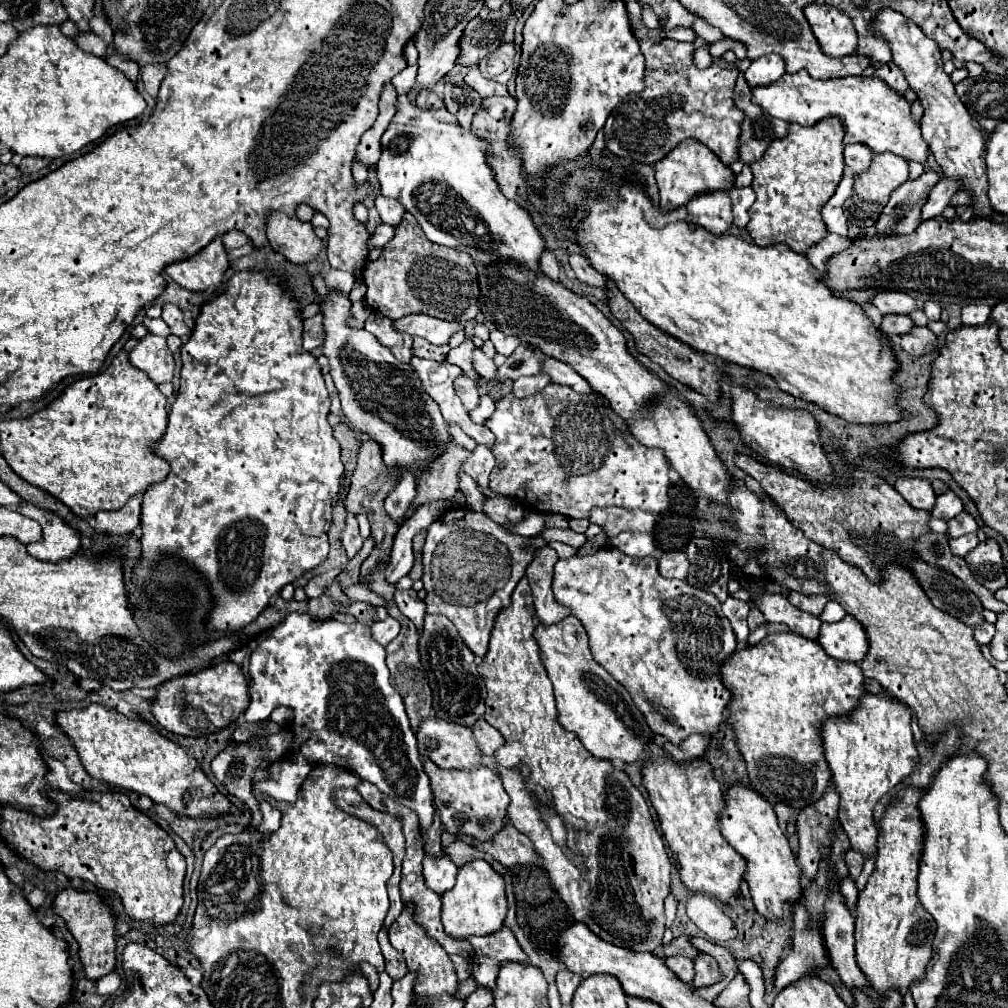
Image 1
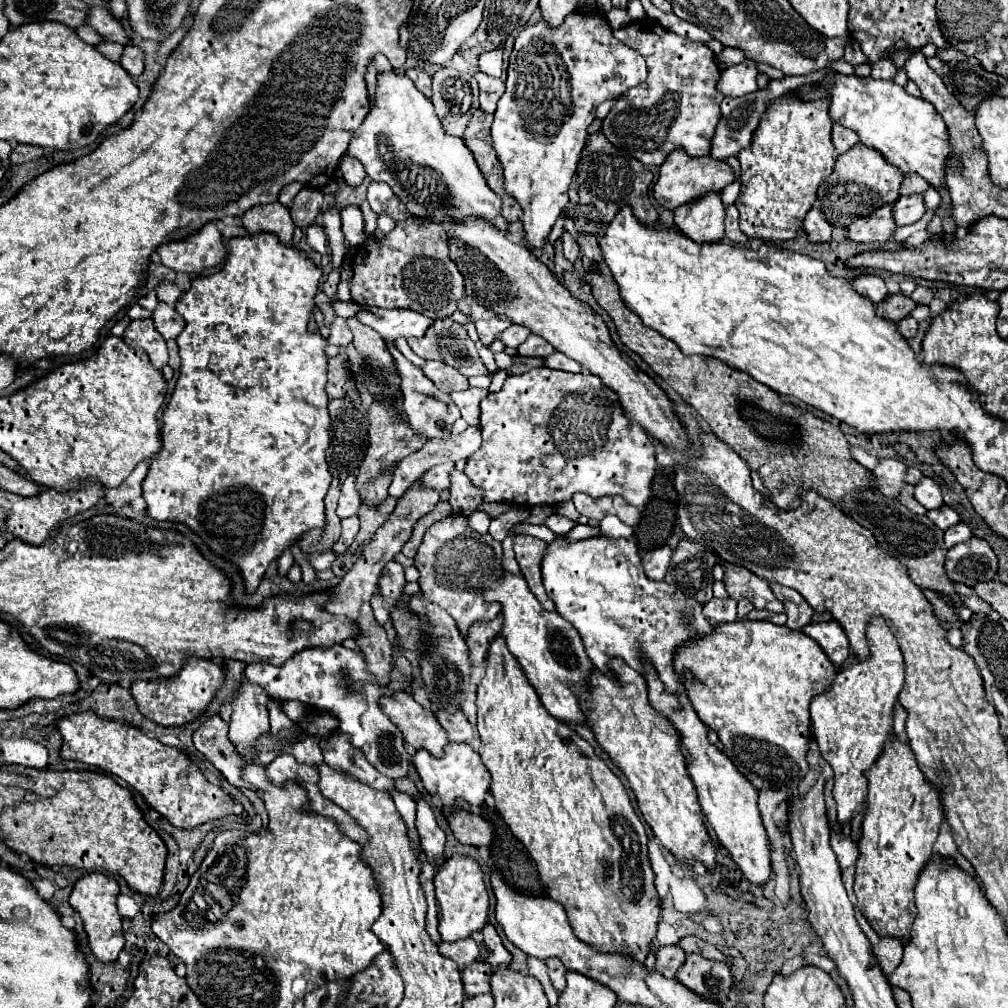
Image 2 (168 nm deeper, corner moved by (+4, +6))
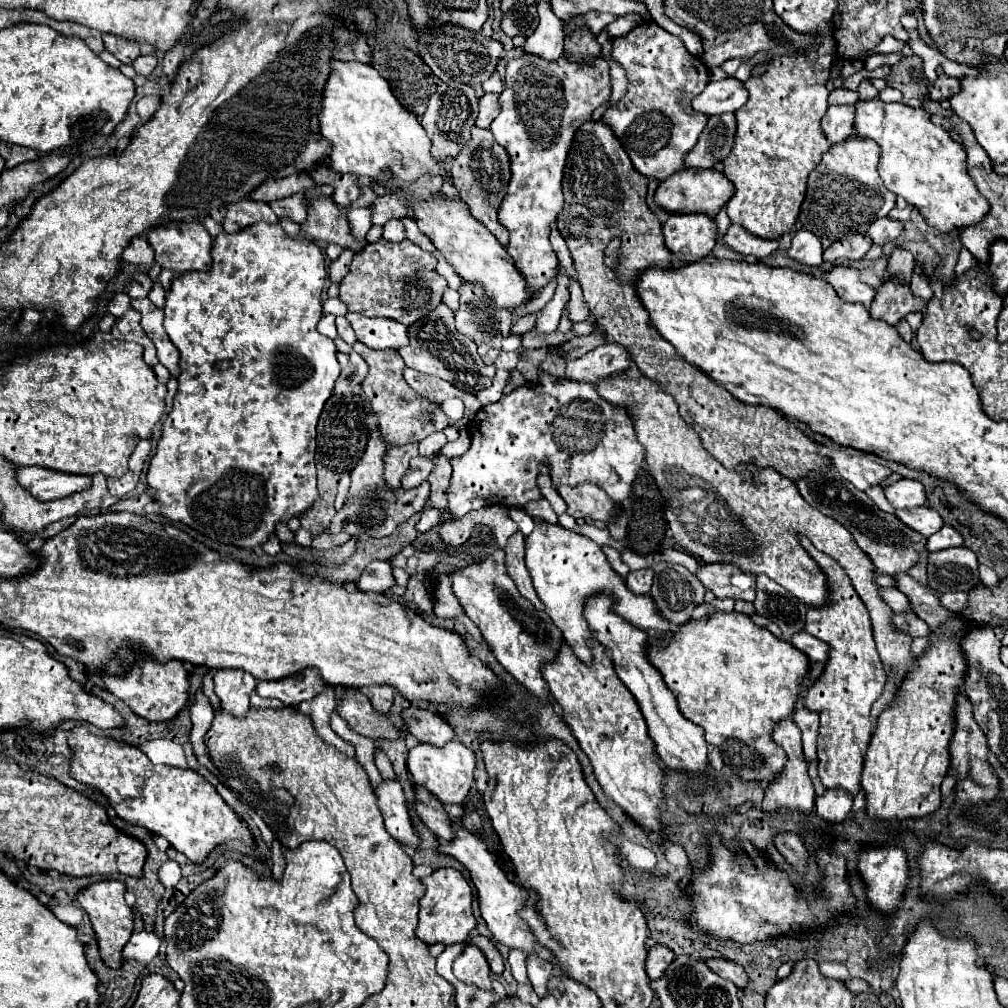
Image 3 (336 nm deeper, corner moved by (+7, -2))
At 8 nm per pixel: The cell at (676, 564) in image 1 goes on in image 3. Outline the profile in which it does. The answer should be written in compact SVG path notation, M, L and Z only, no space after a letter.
M639 569L639 571L631 571L625 581L627 581L627 587L631 591L635 591L637 595L647 595L651 591L651 585L653 585L653 577L655 577L655 571L653 569Z

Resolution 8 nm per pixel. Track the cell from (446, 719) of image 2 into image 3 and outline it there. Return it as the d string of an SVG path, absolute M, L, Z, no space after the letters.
M409 707L403 711L403 721L407 725L407 731L415 735L421 743L443 747L455 739L453 727L433 711Z

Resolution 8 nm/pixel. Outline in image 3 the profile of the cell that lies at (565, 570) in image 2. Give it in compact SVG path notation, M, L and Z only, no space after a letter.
M539 519L535 521L537 525L533 533L525 539L525 565L531 573L539 599L545 603L545 611L561 629L567 645L583 663L593 661L591 647L587 645L587 641L593 639L593 631L583 617L583 607L585 599L597 593L607 593L613 599L613 611L637 629L645 629L647 635L651 635L653 639L669 639L675 633L673 625L663 619L655 601L649 595L637 595L629 591L629 587L625 587L625 579L617 571L613 571L597 543L561 525L549 525Z

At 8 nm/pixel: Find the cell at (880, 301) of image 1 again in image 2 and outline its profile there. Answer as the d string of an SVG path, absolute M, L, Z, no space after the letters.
M874 273L858 275L858 277L854 277L850 283L852 283L852 287L854 287L860 295L870 297L872 303L880 303L880 301L884 301L884 297L888 295L886 283L884 283L878 275L874 275Z

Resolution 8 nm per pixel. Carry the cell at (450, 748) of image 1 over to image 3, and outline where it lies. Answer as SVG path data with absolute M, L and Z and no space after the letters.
M355 689L347 691L345 699L339 705L339 713L355 733L371 737L375 741L397 741L401 739L401 735L409 735L405 729L399 729L387 713L379 713L375 707L371 707L371 701Z

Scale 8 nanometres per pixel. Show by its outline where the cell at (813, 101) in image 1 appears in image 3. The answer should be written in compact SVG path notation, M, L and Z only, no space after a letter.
M879 97L869 101L855 103L855 135L861 139L873 139L881 147L879 175L889 191L901 195L907 203L915 205L925 221L939 231L953 231L959 227L967 227L979 223L981 217L989 211L989 203L981 197L975 183L967 175L965 167L965 151L963 147L951 139L949 131L937 127L925 109L915 109L905 103L885 103Z

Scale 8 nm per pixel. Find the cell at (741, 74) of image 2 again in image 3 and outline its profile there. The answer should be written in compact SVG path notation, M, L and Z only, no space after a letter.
M727 77L721 81L711 81L693 99L693 109L705 115L721 115L727 111L737 111L745 101L747 101L747 91L743 81Z

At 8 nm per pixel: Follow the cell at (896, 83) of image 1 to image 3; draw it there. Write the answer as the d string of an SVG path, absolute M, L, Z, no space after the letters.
M863 79L859 89L857 89L857 93L859 93L859 99L873 99L873 97L879 95L879 91L873 87L871 79Z

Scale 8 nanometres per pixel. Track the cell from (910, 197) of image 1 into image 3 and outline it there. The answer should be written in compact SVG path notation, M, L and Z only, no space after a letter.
M855 233L849 235L841 241L835 241L829 249L823 251L823 259L825 261L849 261L849 259L861 259L865 257L865 253L871 249L873 241L863 235L863 233Z

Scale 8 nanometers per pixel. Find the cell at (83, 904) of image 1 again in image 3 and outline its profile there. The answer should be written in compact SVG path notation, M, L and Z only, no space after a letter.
M103 879L103 881L91 883L89 887L85 887L77 893L77 903L87 911L91 925L93 925L93 931L97 935L101 959L111 969L121 967L121 963L123 963L121 949L125 947L125 943L129 941L129 937L133 933L133 909L127 907L123 893L125 893L125 885L115 879Z

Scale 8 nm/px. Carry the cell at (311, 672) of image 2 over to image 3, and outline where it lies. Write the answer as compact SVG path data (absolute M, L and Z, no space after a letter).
M315 667L301 671L301 675L285 677L279 681L257 683L259 697L275 697L289 707L297 707L301 701L309 701L327 689L327 683L315 671Z

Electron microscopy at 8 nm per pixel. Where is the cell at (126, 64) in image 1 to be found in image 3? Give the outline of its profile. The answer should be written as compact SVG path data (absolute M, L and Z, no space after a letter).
M139 55L131 65L137 71L137 75L149 77L157 67L157 59L155 59L155 55Z

